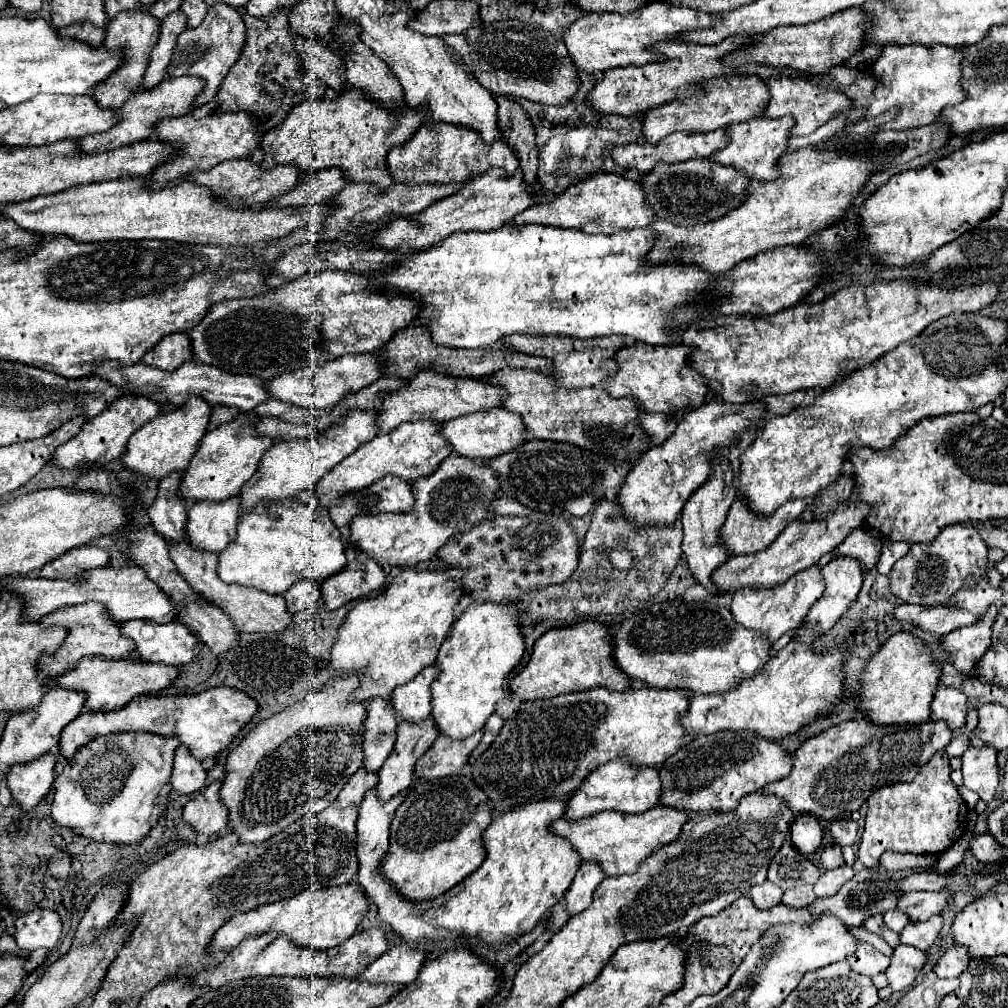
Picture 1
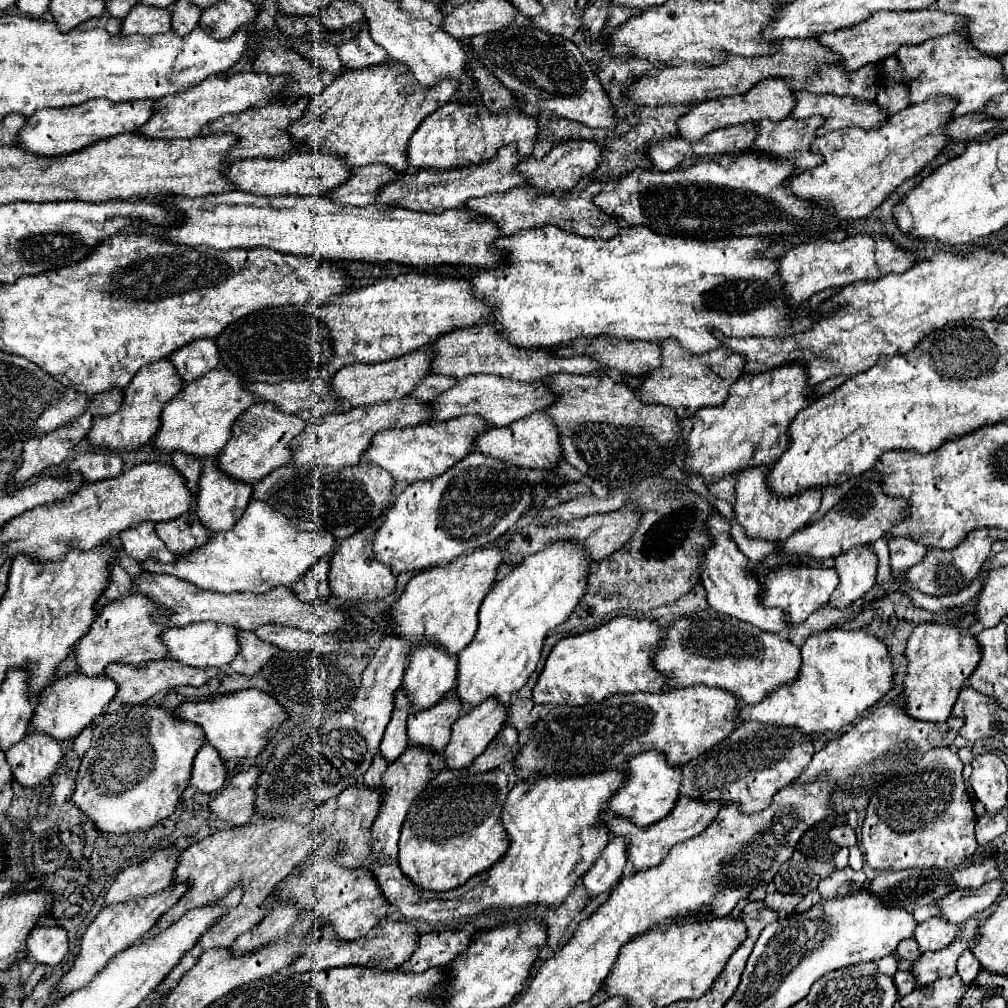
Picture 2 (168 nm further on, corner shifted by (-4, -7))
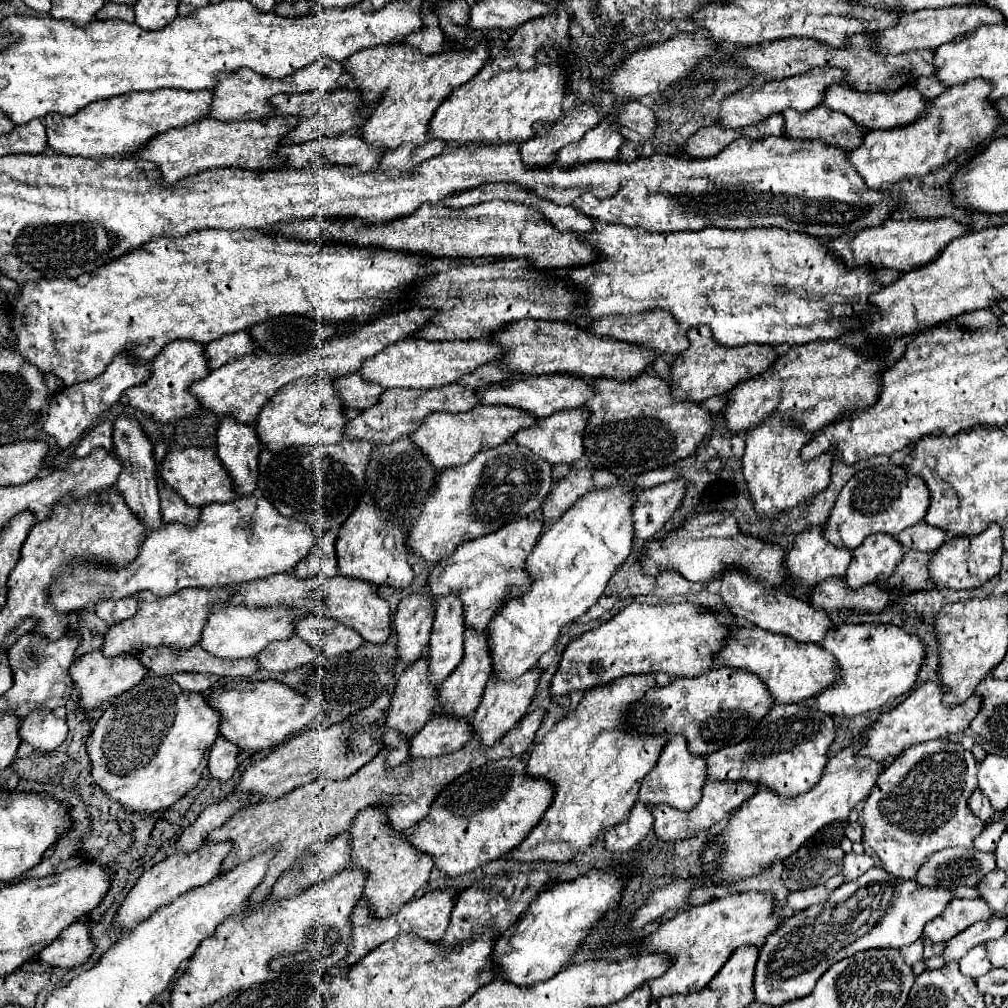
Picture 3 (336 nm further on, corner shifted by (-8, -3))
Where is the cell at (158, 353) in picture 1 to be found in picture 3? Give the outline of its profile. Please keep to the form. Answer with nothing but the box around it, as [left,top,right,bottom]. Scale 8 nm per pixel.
[205,331,255,371]

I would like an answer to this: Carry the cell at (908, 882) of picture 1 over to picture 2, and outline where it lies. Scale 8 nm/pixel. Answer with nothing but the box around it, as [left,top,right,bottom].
[953,857,1001,889]

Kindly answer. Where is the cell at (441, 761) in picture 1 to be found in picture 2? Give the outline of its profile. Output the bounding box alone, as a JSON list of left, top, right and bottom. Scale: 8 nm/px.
[445,697,507,769]

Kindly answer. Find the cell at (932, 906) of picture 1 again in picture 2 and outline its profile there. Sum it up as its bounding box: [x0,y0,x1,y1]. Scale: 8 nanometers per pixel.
[937,879,1003,923]

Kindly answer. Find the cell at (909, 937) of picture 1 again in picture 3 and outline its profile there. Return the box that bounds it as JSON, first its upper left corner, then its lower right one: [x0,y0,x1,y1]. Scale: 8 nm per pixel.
[923,899,991,943]

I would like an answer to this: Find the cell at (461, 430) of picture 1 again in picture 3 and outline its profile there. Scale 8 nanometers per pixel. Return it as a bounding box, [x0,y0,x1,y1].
[515,409,587,465]

